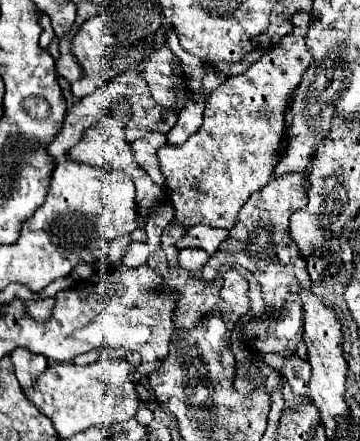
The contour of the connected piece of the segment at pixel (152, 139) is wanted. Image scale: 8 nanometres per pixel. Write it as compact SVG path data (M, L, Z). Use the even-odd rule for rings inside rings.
M148 133L142 137L142 141L130 143L130 149L136 163L140 163L140 167L154 179L154 183L158 183L160 187L166 187L166 179L158 167L158 155L156 155L156 151L162 145L166 145L164 133Z

